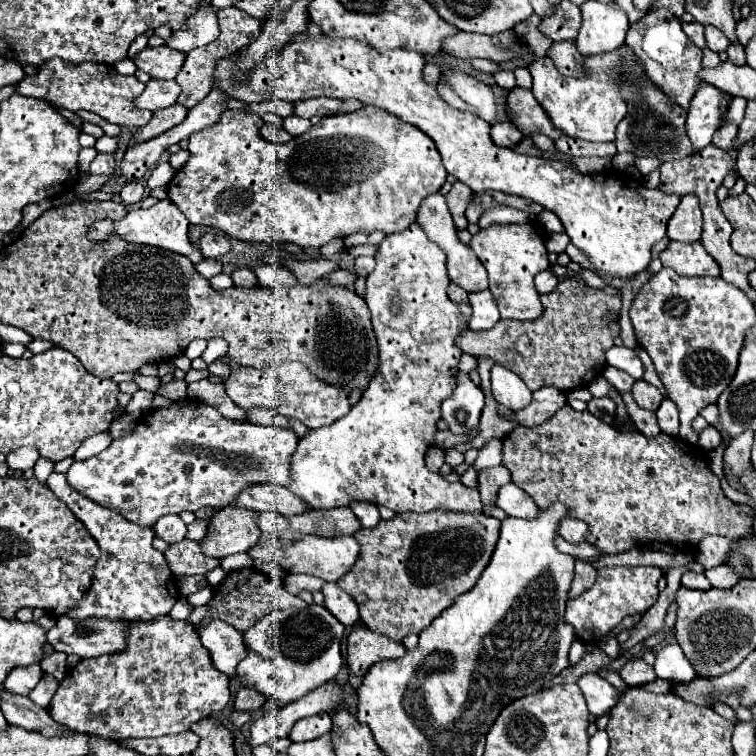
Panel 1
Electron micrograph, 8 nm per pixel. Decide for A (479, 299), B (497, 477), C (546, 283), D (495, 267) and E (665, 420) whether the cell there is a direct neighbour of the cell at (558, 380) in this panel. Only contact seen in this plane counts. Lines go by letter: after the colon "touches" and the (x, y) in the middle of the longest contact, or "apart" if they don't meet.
A: touches (484, 329)
B: apart
C: touches (552, 290)
D: touches (527, 319)
E: apart

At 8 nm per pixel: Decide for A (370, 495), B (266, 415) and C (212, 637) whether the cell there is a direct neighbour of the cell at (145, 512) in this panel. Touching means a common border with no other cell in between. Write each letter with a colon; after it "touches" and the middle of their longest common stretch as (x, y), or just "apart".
A: touches (289, 464)
B: touches (258, 423)
C: apart

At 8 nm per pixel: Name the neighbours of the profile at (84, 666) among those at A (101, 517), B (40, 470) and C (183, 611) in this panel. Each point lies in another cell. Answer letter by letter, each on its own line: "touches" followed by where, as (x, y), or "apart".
A: touches (149, 620)
B: apart
C: touches (176, 619)

